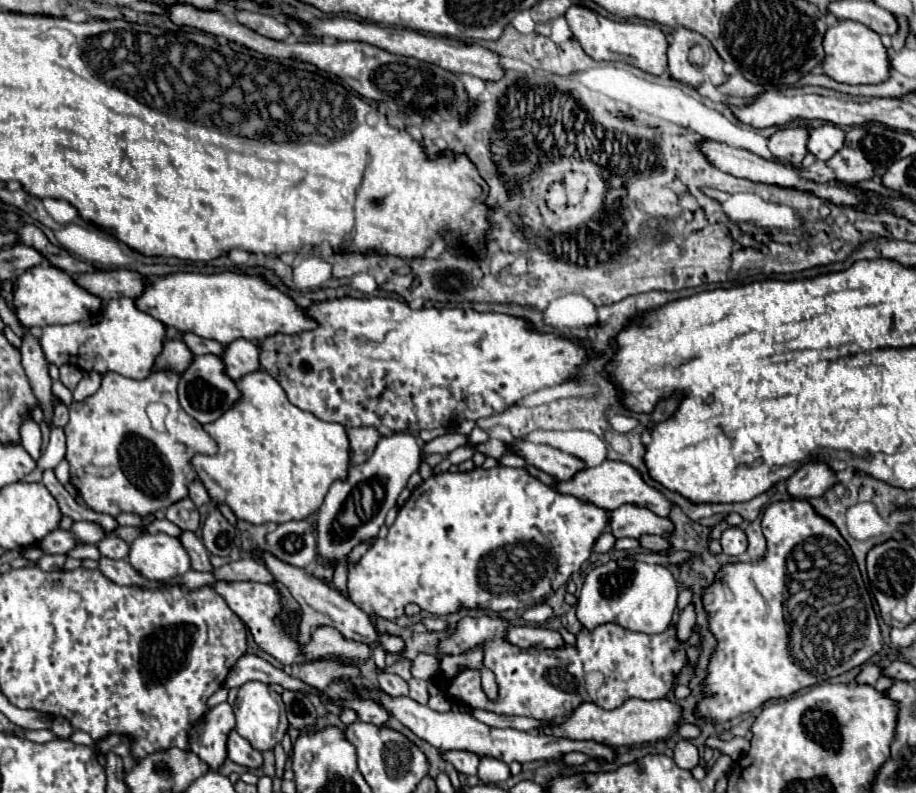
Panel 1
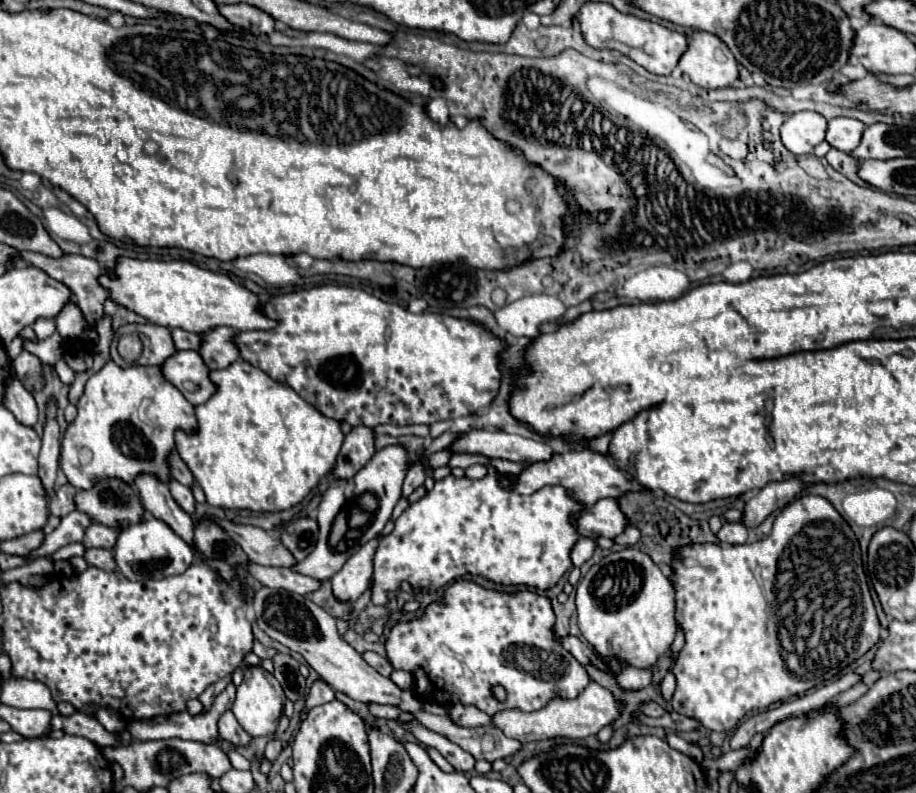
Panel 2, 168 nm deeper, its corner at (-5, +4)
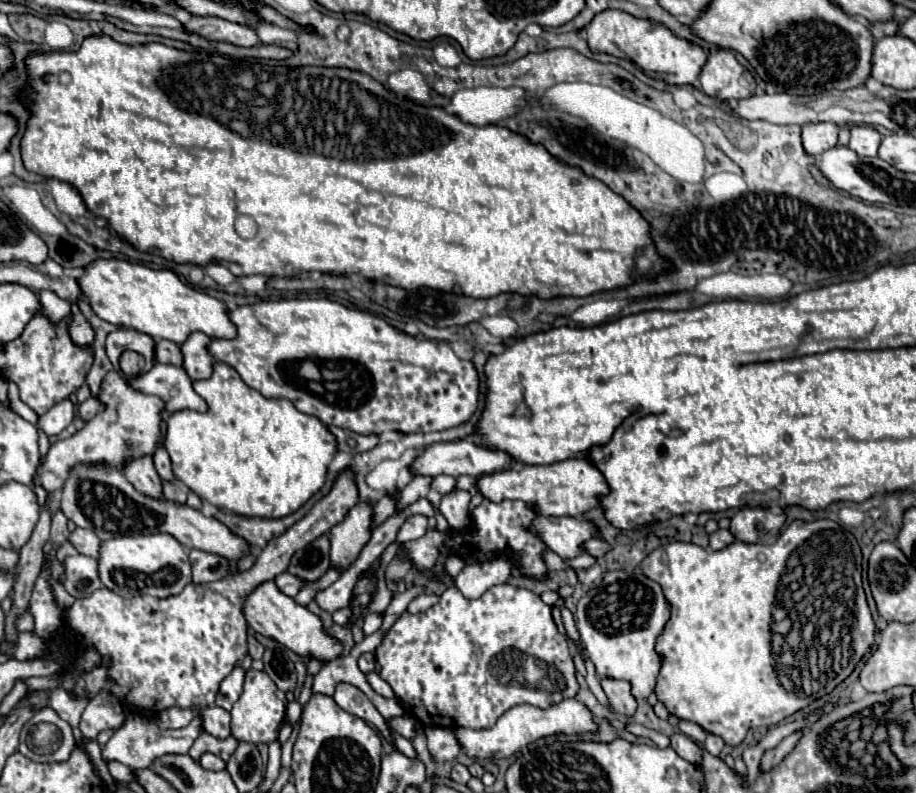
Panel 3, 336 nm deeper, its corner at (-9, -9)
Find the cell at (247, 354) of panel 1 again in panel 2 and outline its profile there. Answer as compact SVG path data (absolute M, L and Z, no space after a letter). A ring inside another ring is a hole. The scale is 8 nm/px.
M215 327L201 333L199 355L207 369L225 369L239 357L237 347L229 343L229 335L233 335L231 327Z

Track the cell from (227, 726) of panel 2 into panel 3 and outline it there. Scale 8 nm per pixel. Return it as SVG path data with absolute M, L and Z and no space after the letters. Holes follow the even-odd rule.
M211 706L211 708L203 708L201 712L203 718L203 730L209 732L211 736L225 740L231 736L231 728L229 728L229 712L225 712L219 706Z

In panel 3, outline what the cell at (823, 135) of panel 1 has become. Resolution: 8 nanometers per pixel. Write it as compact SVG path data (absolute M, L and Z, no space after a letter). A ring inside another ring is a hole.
M853 126L849 148L859 156L877 156L881 134L871 126Z

